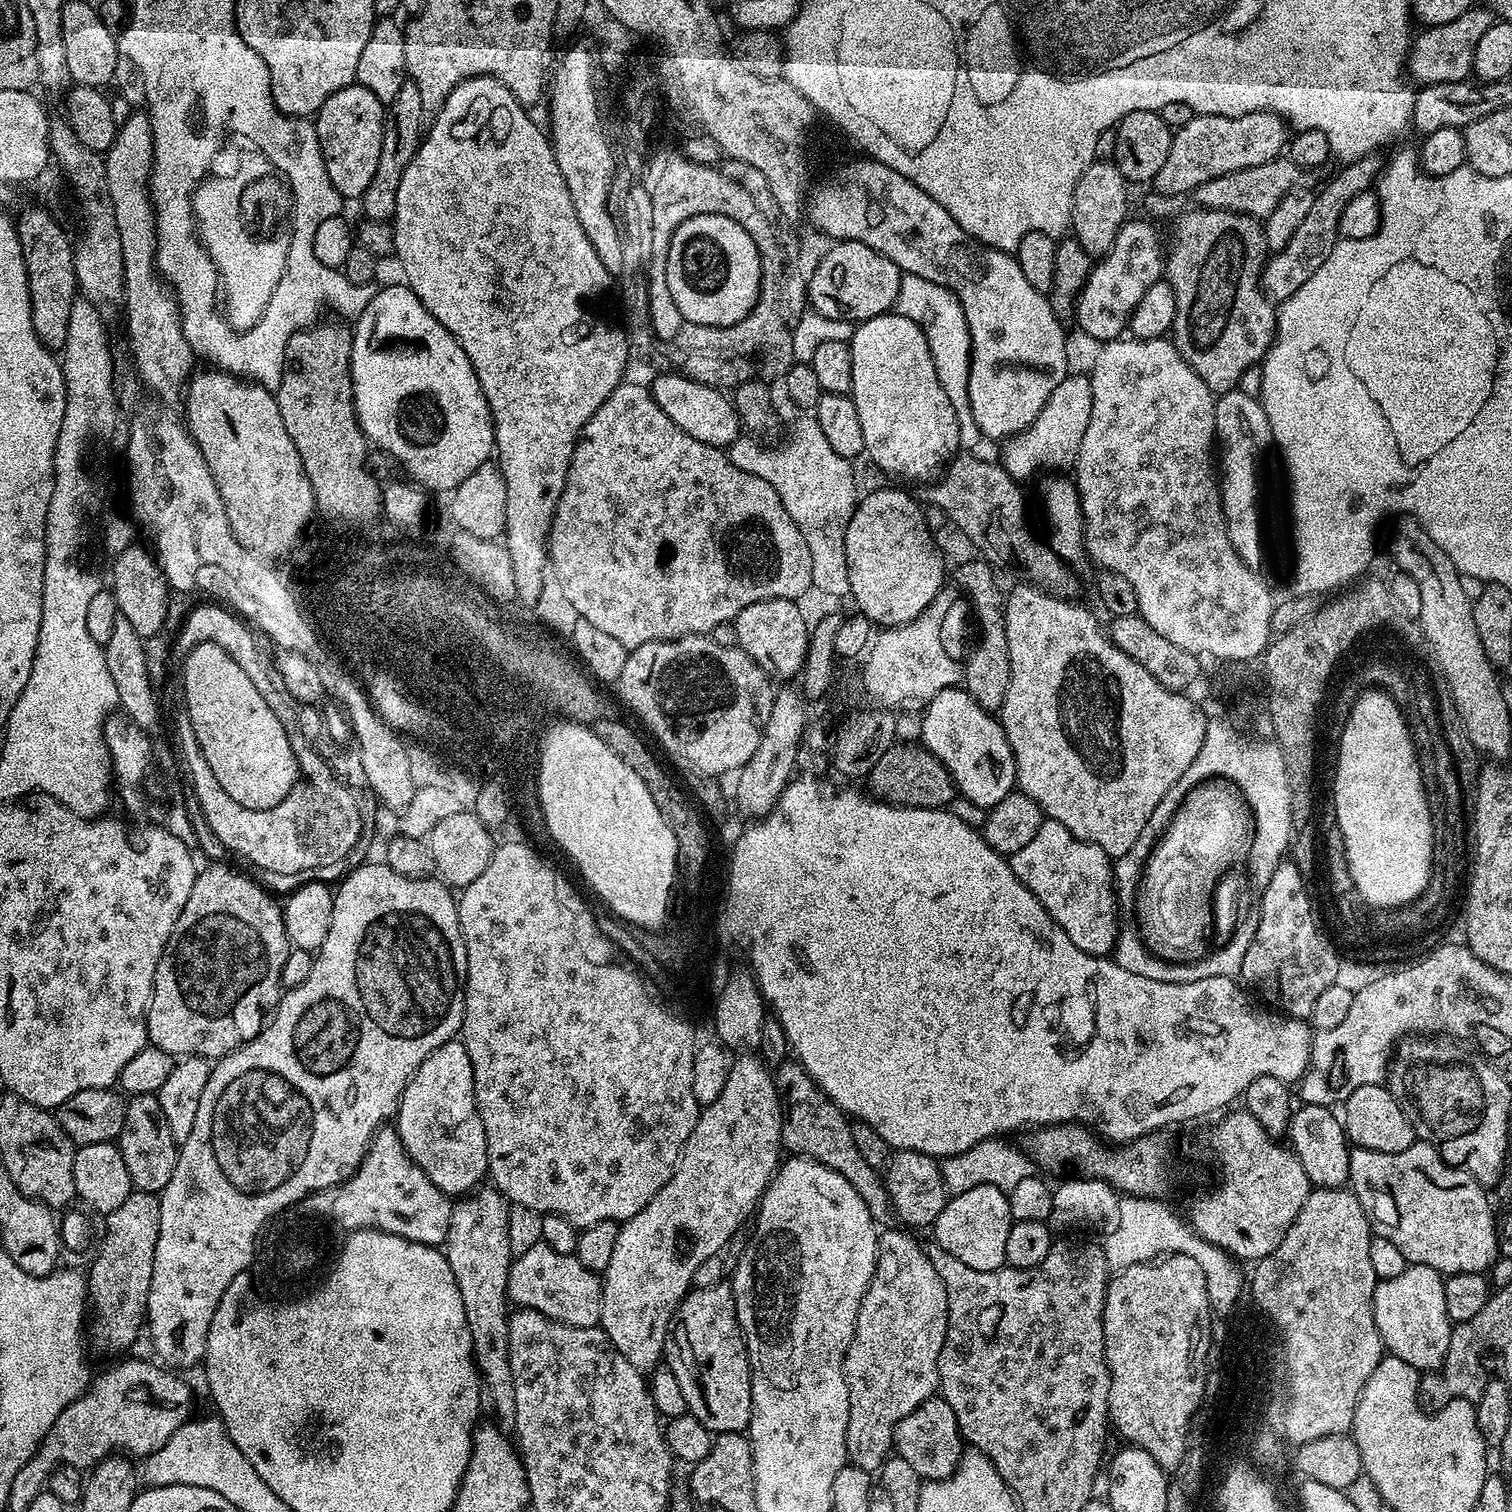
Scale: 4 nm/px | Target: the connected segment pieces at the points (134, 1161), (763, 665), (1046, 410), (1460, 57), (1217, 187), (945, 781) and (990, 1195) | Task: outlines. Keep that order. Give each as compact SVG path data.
M155 1095L132 1096L124 1105L124 1125L118 1137L118 1147L126 1170L130 1170L133 1189L159 1194L170 1182L178 1155L178 1141L170 1134L162 1106Z
M763 600L746 606L731 624L736 631L735 643L750 657L769 677L777 676L780 682L791 681L791 676L799 677L804 667L804 659L808 653L810 624L804 621L804 612L796 600Z
M1069 374L1048 396L1048 401L1036 416L1036 421L1007 441L1004 448L1004 468L1016 480L1024 480L1040 467L1056 468L1076 451L1085 424L1090 418L1092 405L1092 382L1087 375Z
M1477 6L1454 22L1434 24L1423 29L1420 37L1411 41L1406 61L1406 72L1417 85L1458 84L1469 79L1476 59L1476 43L1490 30L1494 16L1487 7Z
M1277 158L1262 166L1222 174L1222 178L1214 178L1198 186L1194 199L1197 205L1213 208L1218 212L1244 212L1248 216L1266 218L1278 206L1282 198L1286 198L1288 194L1301 187L1300 175L1302 175L1302 169L1293 160Z
M897 743L889 747L875 764L866 782L870 784L869 791L873 797L899 807L946 808L958 794L940 760L934 758L926 748L913 743Z
M983 1184L955 1193L949 1199L936 1219L934 1240L942 1250L954 1254L958 1262L974 1270L998 1270L1005 1267L1006 1234L1012 1229L1013 1223L1005 1189Z

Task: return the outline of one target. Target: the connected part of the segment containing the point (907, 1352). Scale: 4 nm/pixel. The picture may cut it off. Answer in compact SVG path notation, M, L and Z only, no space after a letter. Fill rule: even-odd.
M903 1231L879 1233L876 1241L876 1269L868 1284L868 1291L860 1301L860 1312L856 1315L856 1335L846 1345L845 1352L848 1353L842 1356L844 1381L848 1383L848 1425L844 1431L847 1459L873 1474L879 1473L890 1455L890 1424L888 1428L884 1421L888 1411L903 1400L909 1406L919 1406L937 1395L940 1387L940 1351L948 1328L948 1299L942 1278L938 1278L938 1270L934 1270L925 1245L920 1245L912 1237L915 1235L911 1231Z

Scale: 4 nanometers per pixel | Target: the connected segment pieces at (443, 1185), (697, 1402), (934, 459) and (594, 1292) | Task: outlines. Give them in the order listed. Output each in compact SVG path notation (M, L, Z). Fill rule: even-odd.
M456 1038L446 1041L418 1066L400 1099L394 1127L408 1157L449 1197L469 1193L474 1184L485 1179L488 1170L486 1130L476 1109L474 1070L463 1042Z
M731 1283L693 1287L676 1307L674 1336L675 1332L676 1361L671 1361L670 1366L676 1371L678 1386L682 1386L688 1412L713 1434L744 1432L752 1417L752 1367L748 1364L748 1345L738 1319Z
M899 314L870 317L857 328L860 329L850 336L854 366L850 395L858 410L858 422L862 422L864 452L882 471L904 480L920 480L930 475L940 463L951 461L960 448L954 408L938 382L924 332L913 320Z
M543 1242L530 1246L526 1254L511 1261L507 1295L513 1305L533 1308L543 1316L575 1328L595 1328L600 1323L601 1277L582 1266L576 1255L558 1254L558 1250L550 1250Z

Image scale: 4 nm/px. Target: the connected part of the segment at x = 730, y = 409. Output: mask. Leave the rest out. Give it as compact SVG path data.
M668 372L656 381L651 381L650 387L654 402L658 402L662 410L666 410L666 418L670 418L670 422L674 422L678 430L690 434L690 438L715 448L727 449L729 444L741 436L742 421L737 405L723 391L692 381L690 377L676 372Z

